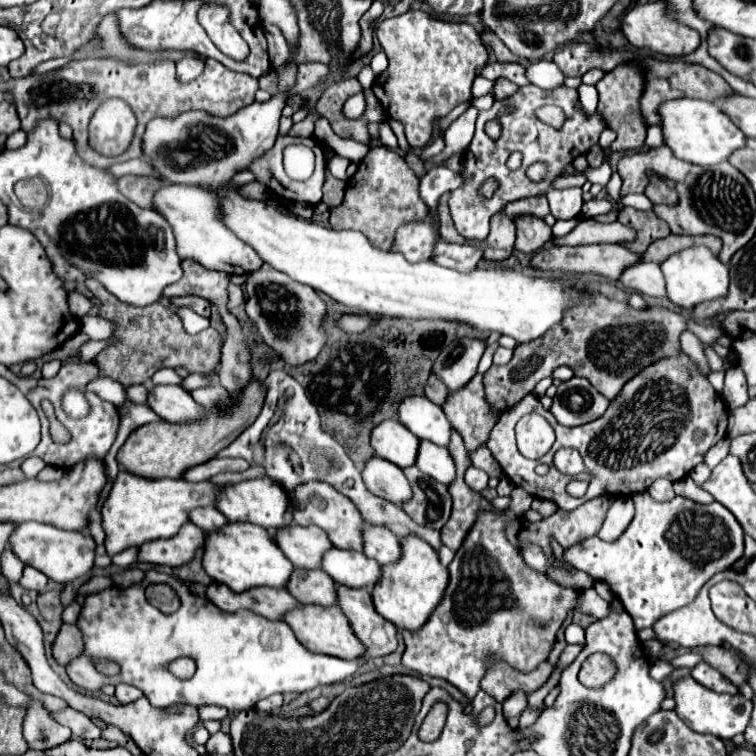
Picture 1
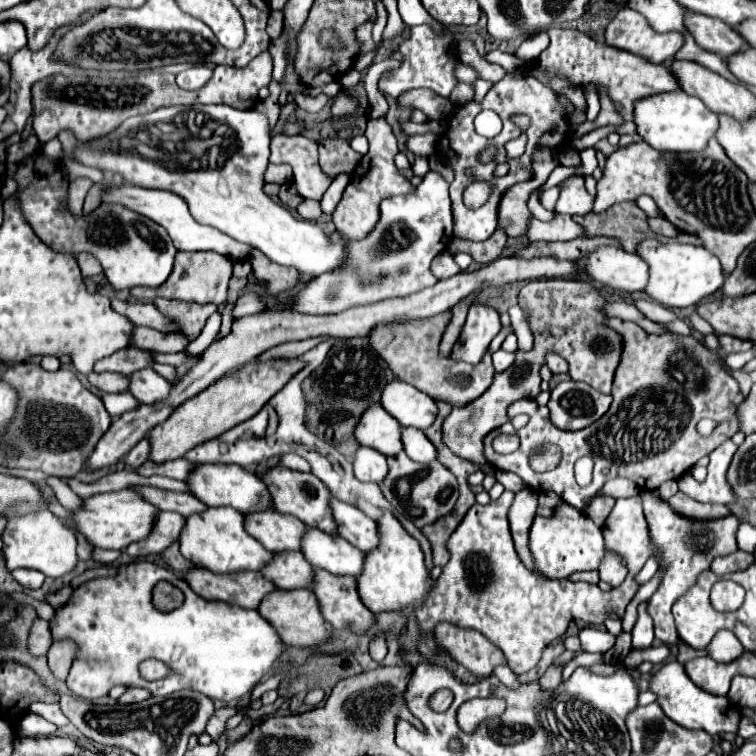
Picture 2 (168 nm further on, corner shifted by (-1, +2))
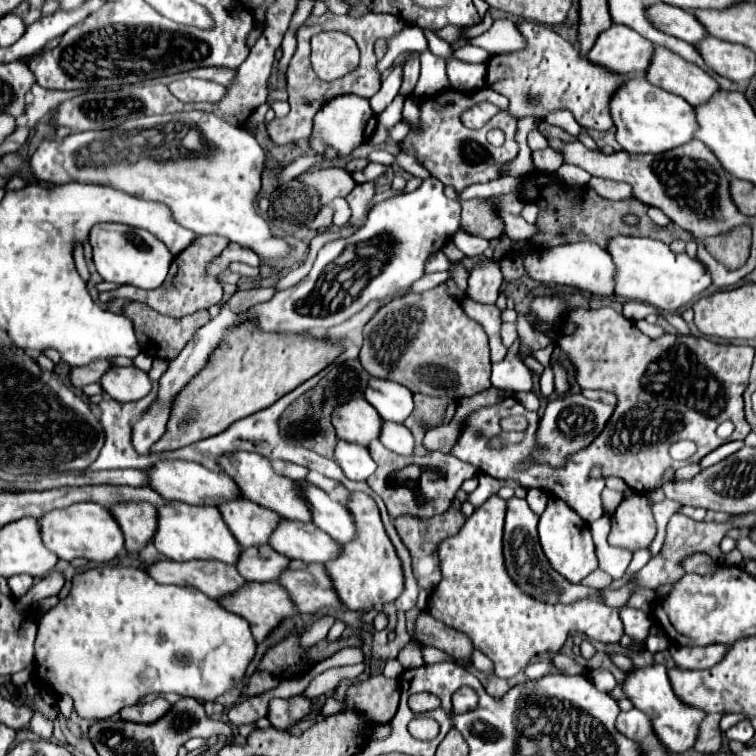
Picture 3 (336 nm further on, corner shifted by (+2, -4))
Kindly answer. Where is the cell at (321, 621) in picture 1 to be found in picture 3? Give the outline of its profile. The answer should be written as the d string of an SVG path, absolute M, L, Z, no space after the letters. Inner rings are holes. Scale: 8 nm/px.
M273 582L273 584L253 584L241 592L241 596L229 596L229 600L219 600L219 604L243 616L253 632L257 642L265 642L265 638L285 620L295 616L295 604L289 592Z

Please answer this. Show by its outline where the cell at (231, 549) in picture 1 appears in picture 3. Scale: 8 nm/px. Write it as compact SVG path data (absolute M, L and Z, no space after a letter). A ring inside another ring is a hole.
M169 502L169 508L159 508L161 522L157 526L157 536L153 538L153 544L157 550L175 562L187 562L187 560L219 560L223 564L237 564L243 548L231 534L229 526L225 524L219 508L205 506L189 506L181 502Z

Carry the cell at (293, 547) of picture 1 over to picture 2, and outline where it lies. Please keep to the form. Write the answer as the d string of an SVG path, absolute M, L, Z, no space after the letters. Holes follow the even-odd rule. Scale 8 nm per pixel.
M274 508L262 510L260 514L244 514L244 528L272 552L300 550L300 538L306 532L304 522L290 514L280 514Z

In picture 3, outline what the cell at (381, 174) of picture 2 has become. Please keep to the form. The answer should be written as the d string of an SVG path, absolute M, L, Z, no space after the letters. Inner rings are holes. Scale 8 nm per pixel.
M365 182L365 184L357 184L349 196L345 198L349 202L349 208L353 212L351 220L349 220L349 228L361 228L367 220L367 210L369 210L369 202L375 196L375 182Z

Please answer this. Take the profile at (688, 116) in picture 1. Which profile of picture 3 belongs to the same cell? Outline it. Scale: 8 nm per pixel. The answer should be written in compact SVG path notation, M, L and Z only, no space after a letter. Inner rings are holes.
M643 76L625 80L625 84L617 90L617 96L611 100L611 112L617 126L617 142L627 152L661 154L691 142L699 130L695 108L687 100L665 92L663 88L655 88Z

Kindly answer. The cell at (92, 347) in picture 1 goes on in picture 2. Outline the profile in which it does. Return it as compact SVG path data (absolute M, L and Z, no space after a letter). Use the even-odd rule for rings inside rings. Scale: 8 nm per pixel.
M138 326L134 330L134 344L136 348L142 350L156 350L156 352L180 352L182 348L186 348L188 340L180 334L164 334L160 330L154 328L146 328L146 326Z

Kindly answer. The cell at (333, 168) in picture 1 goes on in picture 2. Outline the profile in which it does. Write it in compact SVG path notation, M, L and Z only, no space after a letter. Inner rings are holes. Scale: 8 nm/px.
M340 174L340 176L336 176L336 180L330 184L330 188L326 190L326 194L324 194L324 198L322 198L322 212L324 214L332 214L332 210L336 210L336 206L338 206L338 202L340 202L340 198L342 198L342 192L344 192L344 188L346 188L346 184L348 184L348 174Z

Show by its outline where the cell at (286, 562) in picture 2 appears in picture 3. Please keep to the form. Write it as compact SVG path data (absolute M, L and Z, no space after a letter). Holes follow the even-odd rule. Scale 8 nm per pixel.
M247 548L237 570L249 582L277 582L289 568L289 562L287 556L281 556L273 548Z

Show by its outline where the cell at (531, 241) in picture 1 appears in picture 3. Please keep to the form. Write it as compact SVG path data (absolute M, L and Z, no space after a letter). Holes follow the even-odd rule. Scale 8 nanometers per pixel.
M477 196L469 200L461 200L461 208L463 208L461 224L465 224L469 232L473 232L475 236L487 238L487 240L495 240L503 236L505 224L499 216L499 208L493 196L489 198Z

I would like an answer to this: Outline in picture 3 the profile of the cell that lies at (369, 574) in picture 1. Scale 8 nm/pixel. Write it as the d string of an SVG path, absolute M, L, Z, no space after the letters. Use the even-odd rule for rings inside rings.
M281 520L281 528L273 532L271 548L291 560L301 560L305 564L317 562L323 566L341 554L341 544L329 534L321 532L315 524L301 524L295 520Z

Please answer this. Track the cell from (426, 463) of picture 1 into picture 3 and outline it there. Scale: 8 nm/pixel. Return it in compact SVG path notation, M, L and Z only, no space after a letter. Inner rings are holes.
M383 422L381 428L381 436L379 440L393 452L401 454L401 456L413 456L415 450L415 438L409 432L409 428L405 428L403 424L389 424Z

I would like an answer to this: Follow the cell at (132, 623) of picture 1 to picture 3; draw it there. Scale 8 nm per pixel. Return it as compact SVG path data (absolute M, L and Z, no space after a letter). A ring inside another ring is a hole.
M97 566L91 570L85 570L73 578L73 588L67 598L63 598L55 608L51 608L39 622L37 640L35 640L35 660L37 660L37 672L43 672L41 684L47 684L53 688L53 692L69 694L75 702L75 710L83 718L109 718L117 714L123 706L135 704L141 696L147 692L175 692L179 696L193 696L205 702L215 702L219 696L227 694L231 688L235 688L247 674L249 664L253 662L257 654L257 642L253 640L253 634L249 630L249 624L245 618L225 610L217 600L209 600L207 596L201 596L201 592L193 592L193 588L181 588L181 586L165 586L157 584L145 570L139 568L123 568L123 566Z

